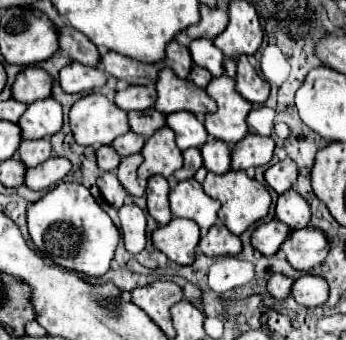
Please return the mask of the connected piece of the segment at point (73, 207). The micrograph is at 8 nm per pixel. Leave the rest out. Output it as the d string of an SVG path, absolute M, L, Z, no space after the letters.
M59 183L27 209L27 225L33 245L55 265L79 271L87 277L103 277L109 271L119 231L81 183Z

